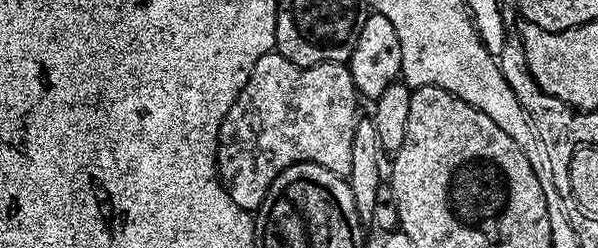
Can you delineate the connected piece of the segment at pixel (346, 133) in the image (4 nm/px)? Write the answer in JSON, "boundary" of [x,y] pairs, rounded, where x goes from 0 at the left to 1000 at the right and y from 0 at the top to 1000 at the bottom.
{"boundary":[[[460,206],[438,222],[438,238],[425,254],[425,286],[418,286],[418,319],[411,319],[378,480],[371,480],[368,573],[361,581],[368,742],[375,750],[385,802],[391,802],[391,819],[398,819],[398,835],[406,843],[433,847],[458,722],[465,722],[473,681],[498,649],[532,657],[565,710],[580,718],[585,690],[585,577],[592,577],[592,512],[599,484],[595,407],[599,411],[599,379],[580,258],[547,246],[505,270],[485,254],[485,238]]]}

